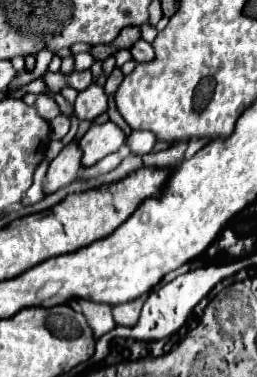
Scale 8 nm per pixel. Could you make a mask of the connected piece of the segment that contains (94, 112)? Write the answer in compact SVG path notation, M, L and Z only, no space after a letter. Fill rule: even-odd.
M94 83L88 89L80 91L78 99L74 103L74 113L76 113L76 117L80 121L84 121L84 119L94 121L106 109L108 109L108 97L106 97L104 89L98 87L98 85L94 85Z

